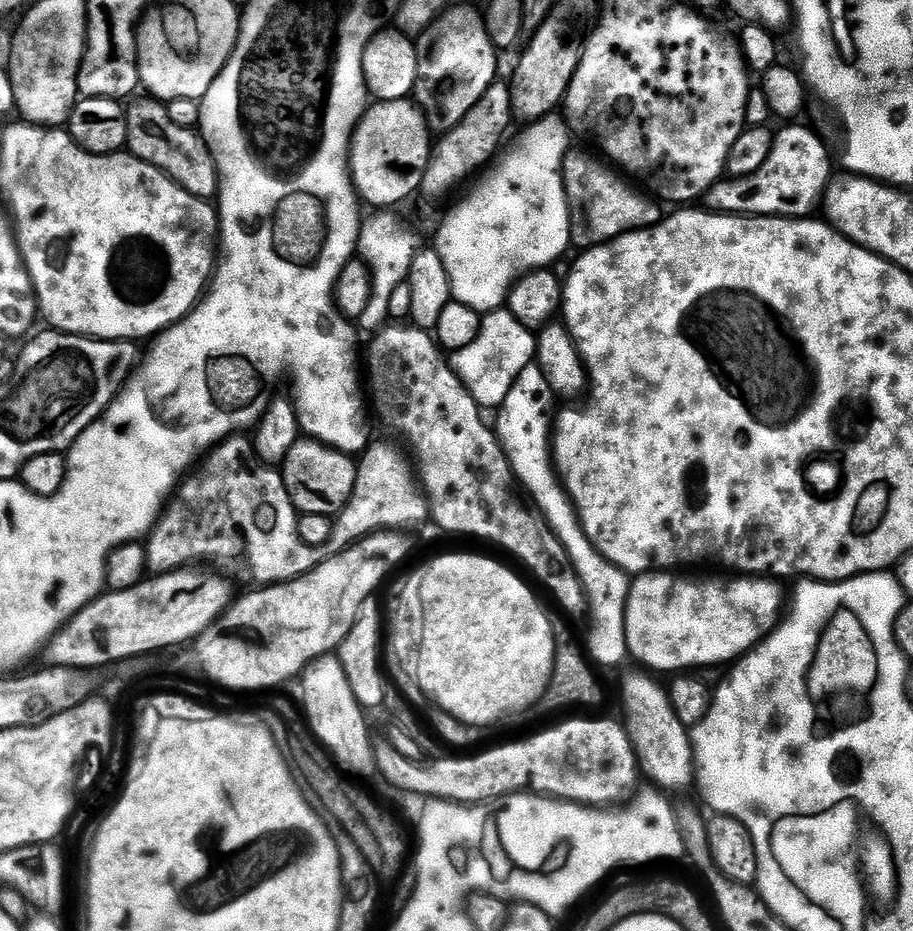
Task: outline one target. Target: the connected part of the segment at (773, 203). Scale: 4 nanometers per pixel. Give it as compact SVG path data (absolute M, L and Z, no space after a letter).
M784 128L775 133L776 141L770 158L754 174L721 178L706 193L711 211L742 216L787 216L808 218L824 199L833 179L832 160L828 148L808 128Z

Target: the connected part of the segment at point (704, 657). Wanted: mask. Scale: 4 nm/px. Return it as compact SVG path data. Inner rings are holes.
M644 574L640 580L631 585L628 589L628 601L624 611L624 633L628 639L628 651L631 659L641 660L644 664L649 664L652 668L657 668L660 672L672 672L677 670L692 670L695 664L720 664L723 660L735 661L752 651L757 644L761 643L765 634L771 633L777 627L778 619L776 615L780 612L780 588L776 584L771 584L768 578L736 578L740 580L687 580L684 574Z

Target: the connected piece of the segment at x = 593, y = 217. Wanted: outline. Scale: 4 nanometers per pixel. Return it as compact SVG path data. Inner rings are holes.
M576 150L569 151L564 157L564 193L572 223L572 244L580 250L597 248L599 244L608 244L641 228L655 228L662 219L661 205L655 199L652 201L639 196L627 184L627 179L619 180L615 176L617 173L607 163L604 164Z

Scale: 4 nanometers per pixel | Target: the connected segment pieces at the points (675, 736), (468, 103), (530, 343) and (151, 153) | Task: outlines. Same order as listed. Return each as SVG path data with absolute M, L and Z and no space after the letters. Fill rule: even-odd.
M640 676L636 684L628 684L624 688L624 712L622 720L643 775L645 772L654 783L664 788L691 785L694 780L694 761L690 732L682 722L678 722L667 691L659 688L650 677Z
M449 7L435 21L436 41L429 50L426 63L422 68L422 76L426 81L436 84L436 96L440 101L436 108L444 116L432 116L430 120L433 129L447 130L457 128L474 110L475 104L486 94L492 84L497 83L496 56L498 49L492 44L488 28L484 24L484 17L472 8Z
M497 309L481 319L480 332L468 347L451 353L449 364L483 409L497 409L508 398L518 374L533 363L538 350L535 335L513 318L509 309Z
M155 98L133 99L127 105L127 151L137 160L145 160L150 166L164 172L178 186L201 200L211 201L218 192L218 173L212 151L206 146L199 131L178 126L170 118L167 107ZM136 100L136 101L135 101Z

